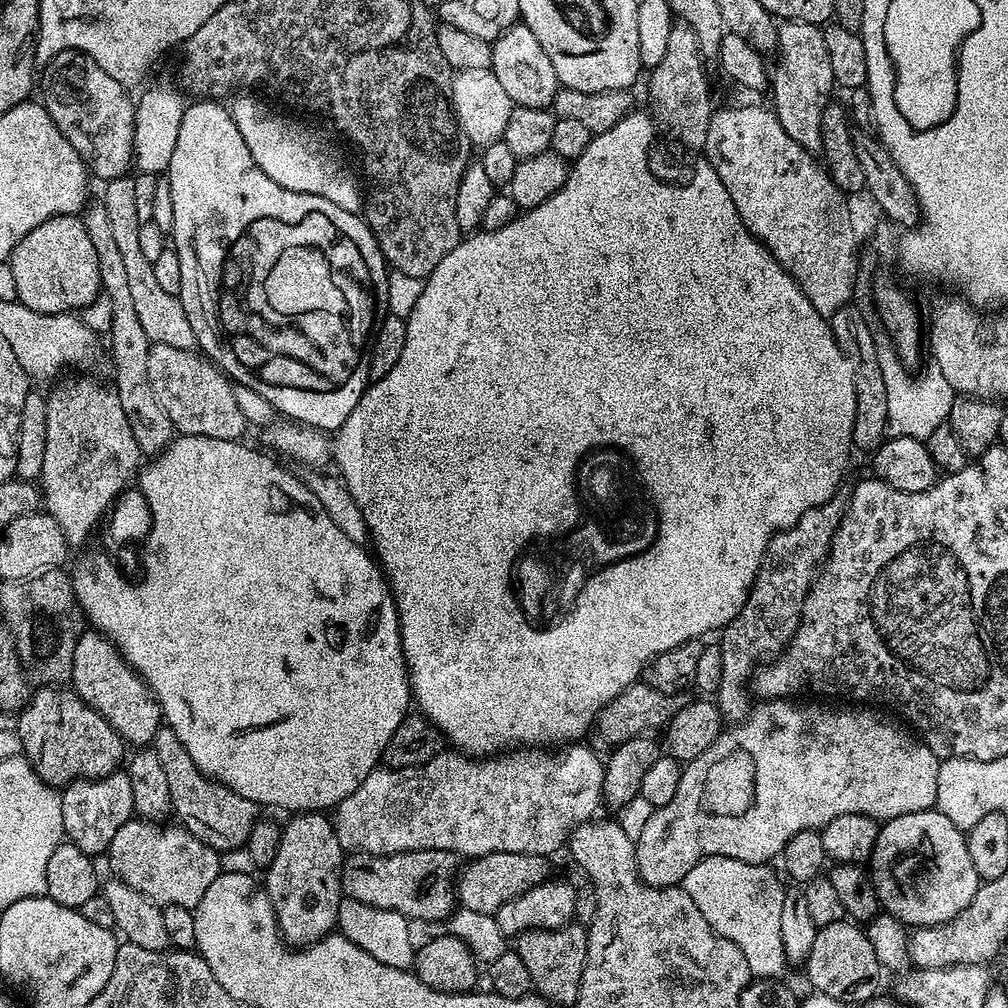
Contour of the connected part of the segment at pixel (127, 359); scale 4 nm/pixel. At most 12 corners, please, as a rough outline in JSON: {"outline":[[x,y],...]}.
{"outline":[[110,214],[82,219],[112,299],[112,376],[145,457],[174,439],[150,386],[152,344],[138,322]]}

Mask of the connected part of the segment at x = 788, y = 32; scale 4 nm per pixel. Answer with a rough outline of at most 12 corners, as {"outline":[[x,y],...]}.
{"outline":[[815,24],[777,27],[770,80],[782,130],[807,152],[836,84]]}

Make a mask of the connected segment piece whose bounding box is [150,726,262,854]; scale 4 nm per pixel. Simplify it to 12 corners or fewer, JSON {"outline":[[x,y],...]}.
{"outline":[[160,727],[179,827],[221,854],[243,849],[261,805],[198,771]]}

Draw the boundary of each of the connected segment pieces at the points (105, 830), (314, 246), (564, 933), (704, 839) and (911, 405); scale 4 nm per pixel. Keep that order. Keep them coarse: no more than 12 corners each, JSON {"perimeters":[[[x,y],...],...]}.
{"perimeters":[[[127,771],[60,792],[67,843],[107,853],[134,816]],[[185,107],[166,179],[199,351],[340,428],[390,269],[286,190],[231,111]],[[526,930],[514,951],[533,989],[554,1006],[575,1005],[588,930]],[[772,698],[635,840],[671,888],[838,814],[936,808],[940,760],[856,708]],[[878,356],[891,437],[925,440],[956,393],[935,362]]]}

